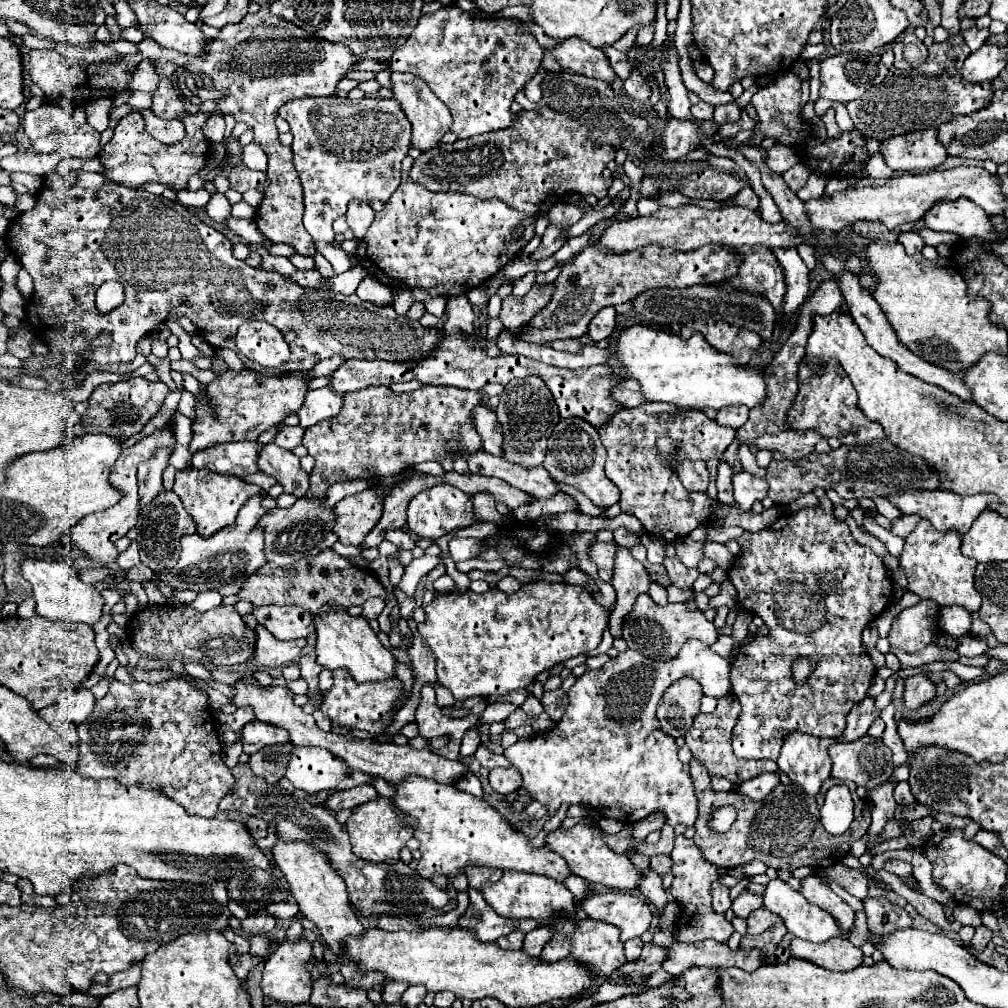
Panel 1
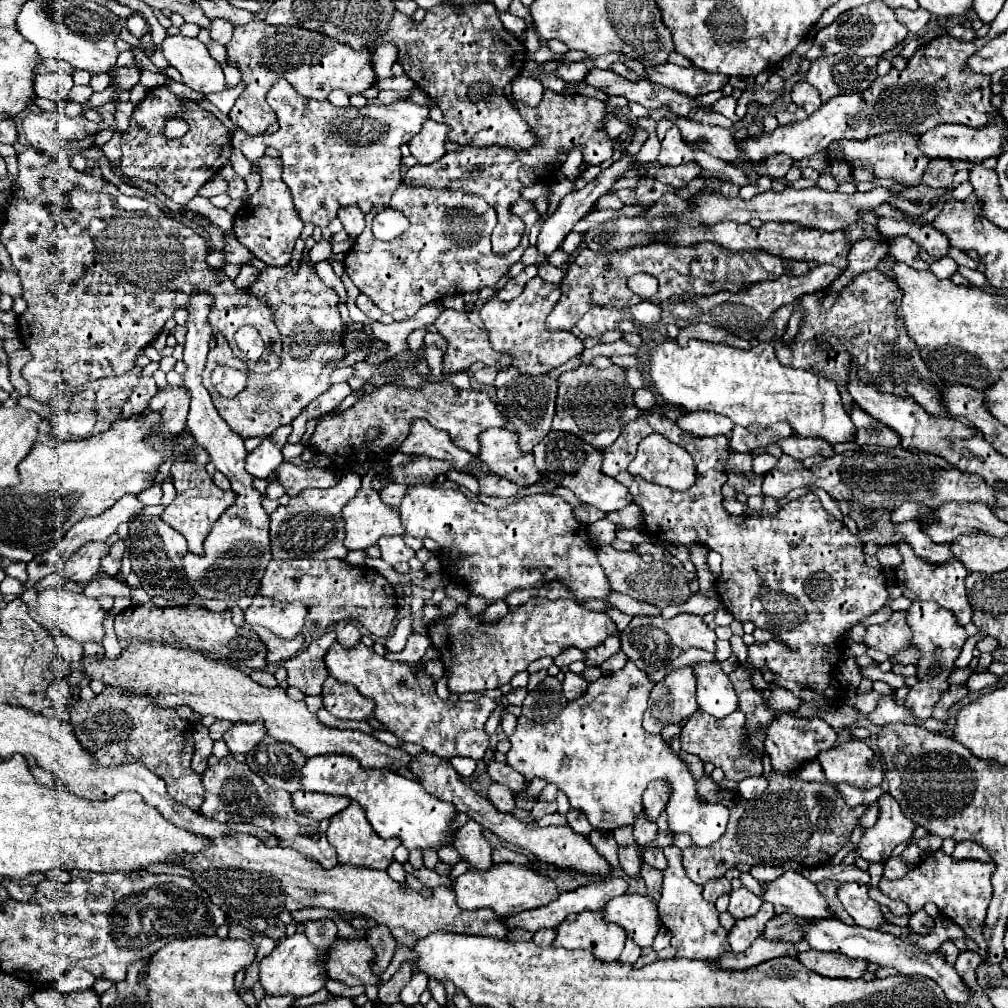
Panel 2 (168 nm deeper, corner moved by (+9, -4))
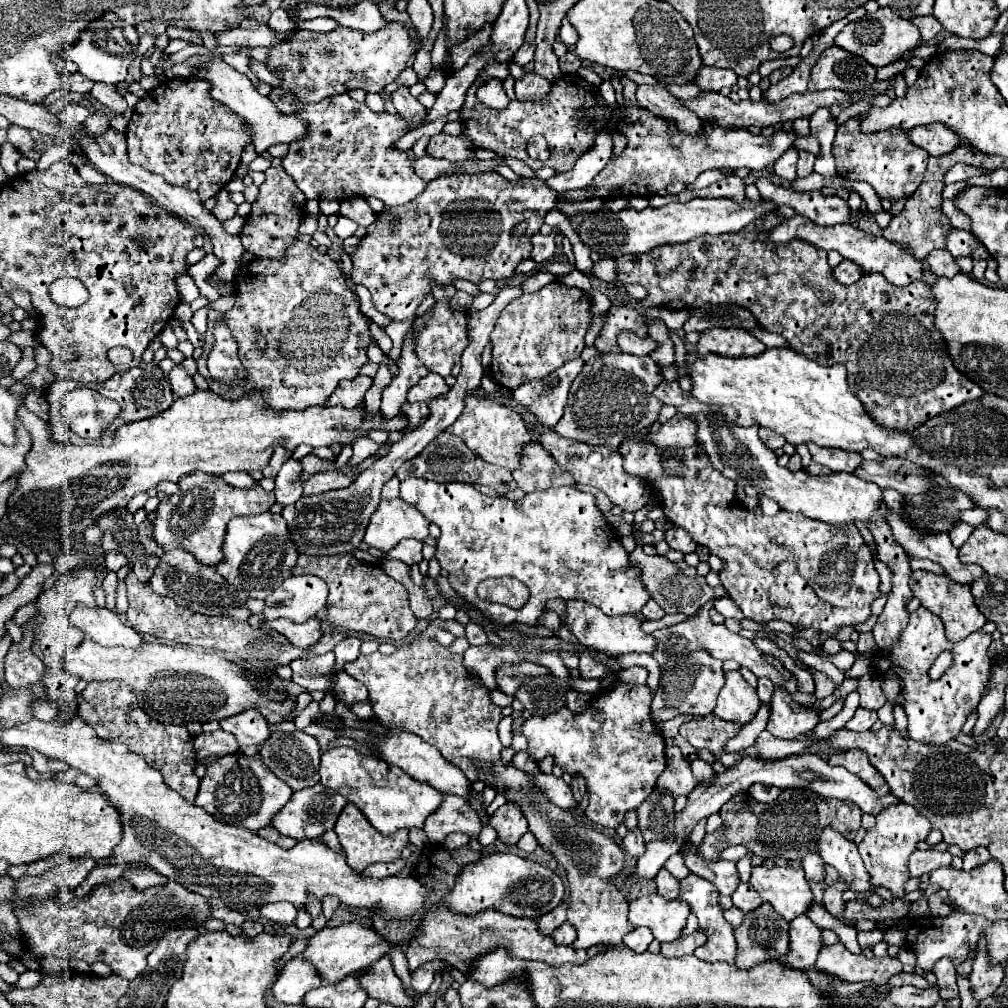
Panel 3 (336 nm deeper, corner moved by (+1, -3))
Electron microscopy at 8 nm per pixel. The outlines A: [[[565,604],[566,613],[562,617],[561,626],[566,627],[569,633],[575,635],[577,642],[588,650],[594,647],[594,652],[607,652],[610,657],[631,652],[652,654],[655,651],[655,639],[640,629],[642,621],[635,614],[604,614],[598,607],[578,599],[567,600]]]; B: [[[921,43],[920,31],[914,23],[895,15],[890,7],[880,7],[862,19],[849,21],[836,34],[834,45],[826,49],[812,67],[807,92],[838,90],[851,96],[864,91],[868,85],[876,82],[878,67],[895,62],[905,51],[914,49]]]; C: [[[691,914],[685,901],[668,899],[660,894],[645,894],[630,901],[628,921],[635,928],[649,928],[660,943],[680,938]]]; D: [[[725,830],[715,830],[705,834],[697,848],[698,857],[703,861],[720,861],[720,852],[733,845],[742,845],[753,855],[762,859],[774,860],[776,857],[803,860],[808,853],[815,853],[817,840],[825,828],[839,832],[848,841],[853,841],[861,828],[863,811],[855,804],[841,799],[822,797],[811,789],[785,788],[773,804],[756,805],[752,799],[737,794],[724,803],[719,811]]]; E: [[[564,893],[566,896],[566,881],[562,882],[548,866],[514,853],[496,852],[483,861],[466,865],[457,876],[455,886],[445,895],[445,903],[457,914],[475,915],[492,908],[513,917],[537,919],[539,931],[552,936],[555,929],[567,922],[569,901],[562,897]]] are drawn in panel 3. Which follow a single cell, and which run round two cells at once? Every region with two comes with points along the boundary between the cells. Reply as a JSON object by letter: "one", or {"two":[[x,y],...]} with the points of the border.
{"A":"one","B":{"two":[[834,45],[859,55],[877,67]]},"C":"one","D":"one","E":{"two":[[564,900],[550,910],[536,918]]}}

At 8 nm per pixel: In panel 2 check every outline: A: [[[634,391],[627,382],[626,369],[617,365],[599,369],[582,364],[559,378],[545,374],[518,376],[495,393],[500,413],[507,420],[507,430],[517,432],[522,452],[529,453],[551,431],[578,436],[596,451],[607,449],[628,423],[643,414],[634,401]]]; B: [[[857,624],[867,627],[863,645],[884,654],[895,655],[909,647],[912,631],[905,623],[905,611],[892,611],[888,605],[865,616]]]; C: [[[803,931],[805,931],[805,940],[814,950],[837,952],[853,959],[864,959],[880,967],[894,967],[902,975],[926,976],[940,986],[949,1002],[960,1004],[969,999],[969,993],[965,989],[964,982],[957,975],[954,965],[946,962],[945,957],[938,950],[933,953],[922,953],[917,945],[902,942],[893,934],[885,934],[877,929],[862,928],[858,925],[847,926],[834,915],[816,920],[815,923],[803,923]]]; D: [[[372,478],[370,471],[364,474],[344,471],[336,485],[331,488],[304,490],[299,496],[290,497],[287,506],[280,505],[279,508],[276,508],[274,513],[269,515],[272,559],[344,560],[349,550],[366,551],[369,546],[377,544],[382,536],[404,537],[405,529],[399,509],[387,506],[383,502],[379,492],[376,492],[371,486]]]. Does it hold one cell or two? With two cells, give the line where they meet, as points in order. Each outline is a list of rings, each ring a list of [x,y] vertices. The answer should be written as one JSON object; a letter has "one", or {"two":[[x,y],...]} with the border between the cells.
{"A":{"two":[[559,378],[554,414],[550,424],[551,430]]},"B":{"two":[[894,612],[882,623],[872,624],[867,628]]},"C":"one","D":{"two":[[362,474],[358,493],[342,509],[342,518],[344,520],[343,543],[349,549]]}}

